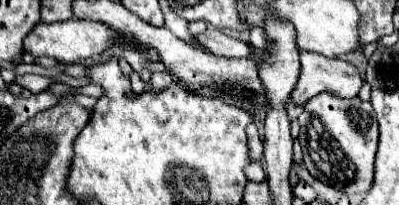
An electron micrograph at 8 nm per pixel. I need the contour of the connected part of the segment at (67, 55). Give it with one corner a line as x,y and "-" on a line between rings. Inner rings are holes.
64,20
64,22
54,22
54,24
36,24
28,36
24,38
24,52
32,54
34,58
38,56
50,56
58,62
76,62
76,60
84,60
84,58
92,58
92,56
100,56
104,50
108,50
112,46
112,40
116,38
116,34
102,22
94,22
94,20

